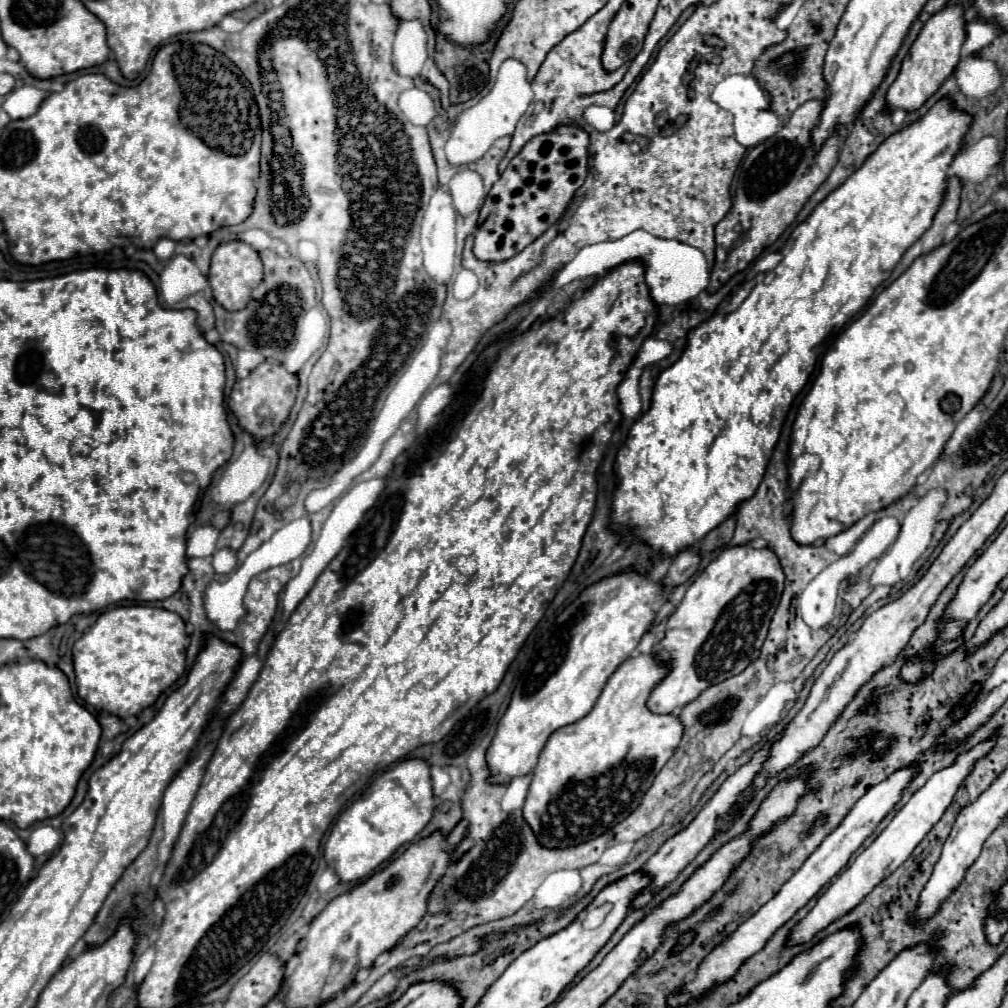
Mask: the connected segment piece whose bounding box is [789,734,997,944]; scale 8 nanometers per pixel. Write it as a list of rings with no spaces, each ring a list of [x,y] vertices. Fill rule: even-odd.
[[[997,734],[989,736],[987,740],[981,740],[977,746],[973,746],[971,750],[959,754],[955,758],[955,762],[949,768],[943,768],[939,772],[935,772],[923,788],[919,788],[911,800],[895,814],[895,818],[889,822],[889,826],[873,840],[873,844],[863,850],[855,862],[851,866],[847,866],[829,886],[829,890],[825,890],[815,908],[793,928],[793,936],[789,936],[789,944],[801,944],[801,942],[809,942],[821,928],[825,928],[827,924],[831,924],[833,920],[837,920],[839,916],[843,916],[845,912],[849,912],[851,908],[855,908],[865,894],[869,894],[883,878],[887,878],[893,870],[897,870],[909,856],[911,852],[917,848],[917,844],[927,836],[927,832],[941,820],[943,812],[949,808],[949,804],[953,802],[953,796],[957,794],[957,790],[963,786],[965,778],[973,772],[977,760],[985,758],[997,744]]]

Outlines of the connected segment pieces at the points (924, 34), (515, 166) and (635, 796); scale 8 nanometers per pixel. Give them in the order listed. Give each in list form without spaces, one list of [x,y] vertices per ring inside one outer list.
[[[955,2],[955,4],[947,4],[943,10],[939,10],[925,22],[923,30],[919,32],[917,40],[913,42],[913,46],[909,50],[909,58],[903,60],[901,72],[887,92],[889,108],[917,110],[929,96],[933,96],[937,92],[937,88],[943,84],[943,80],[955,70],[955,66],[959,64],[959,58],[961,58],[961,46],[967,40],[963,14],[965,14],[963,6],[959,2]]]
[[[559,124],[551,132],[533,136],[521,152],[509,162],[507,170],[501,174],[501,178],[493,184],[491,192],[487,194],[487,200],[479,212],[477,232],[475,232],[475,246],[473,254],[477,260],[483,262],[505,262],[519,252],[523,252],[529,244],[533,244],[537,238],[541,238],[567,210],[571,204],[575,192],[583,186],[587,178],[587,164],[589,164],[589,134],[571,124]]]
[[[653,652],[627,658],[607,680],[593,710],[547,740],[523,806],[523,816],[541,844],[567,848],[593,840],[639,806],[683,738],[683,724],[675,714],[655,714],[647,708],[649,694],[667,672]]]

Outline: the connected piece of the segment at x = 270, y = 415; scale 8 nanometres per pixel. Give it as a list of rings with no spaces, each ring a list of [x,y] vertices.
[[[265,360],[247,378],[235,382],[231,396],[229,396],[229,406],[235,412],[239,424],[249,434],[253,434],[257,442],[273,440],[273,436],[277,436],[279,428],[287,420],[291,406],[295,404],[297,390],[299,390],[297,374],[287,372],[285,366],[275,360]]]

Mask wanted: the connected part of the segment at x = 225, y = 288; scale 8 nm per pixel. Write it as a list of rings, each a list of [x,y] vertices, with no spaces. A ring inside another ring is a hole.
[[[241,240],[221,242],[211,256],[211,268],[207,278],[213,290],[213,298],[223,308],[229,308],[231,312],[241,310],[251,300],[251,290],[263,280],[263,262],[247,242],[241,242]]]

